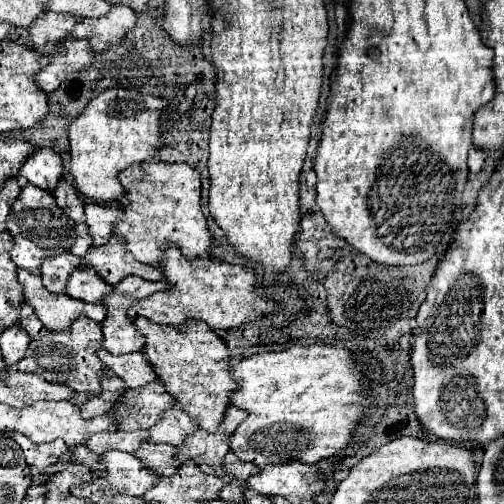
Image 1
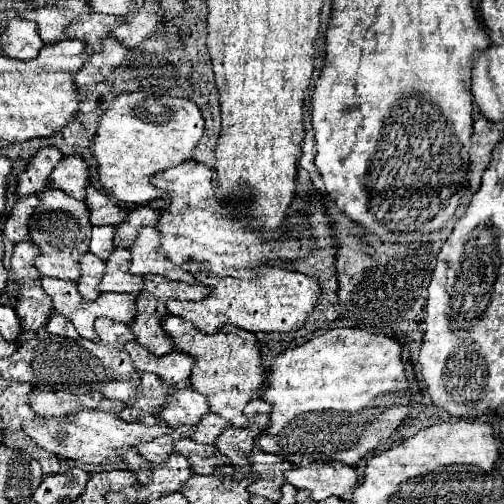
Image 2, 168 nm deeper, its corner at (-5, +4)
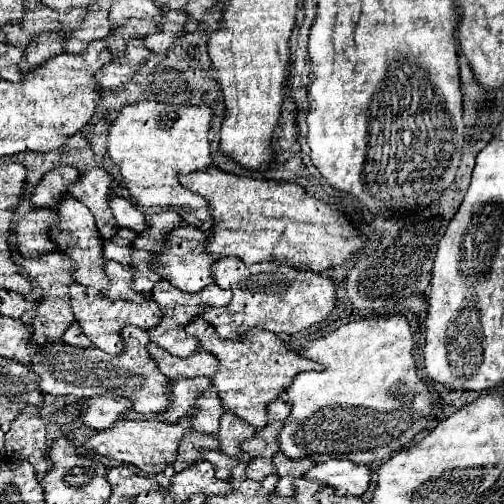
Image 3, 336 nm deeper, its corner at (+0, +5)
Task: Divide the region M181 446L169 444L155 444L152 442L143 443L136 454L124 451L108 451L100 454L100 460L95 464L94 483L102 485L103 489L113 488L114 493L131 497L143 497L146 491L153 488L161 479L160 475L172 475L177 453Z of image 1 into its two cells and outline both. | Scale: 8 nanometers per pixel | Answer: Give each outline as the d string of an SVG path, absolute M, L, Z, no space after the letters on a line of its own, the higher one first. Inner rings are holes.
M146 442L135 455L138 459L144 460L144 463L151 466L159 475L172 475L177 453L180 451L181 446Z
M113 450L99 456L99 462L93 467L93 481L104 490L113 488L119 495L143 497L161 479L151 466L133 453Z

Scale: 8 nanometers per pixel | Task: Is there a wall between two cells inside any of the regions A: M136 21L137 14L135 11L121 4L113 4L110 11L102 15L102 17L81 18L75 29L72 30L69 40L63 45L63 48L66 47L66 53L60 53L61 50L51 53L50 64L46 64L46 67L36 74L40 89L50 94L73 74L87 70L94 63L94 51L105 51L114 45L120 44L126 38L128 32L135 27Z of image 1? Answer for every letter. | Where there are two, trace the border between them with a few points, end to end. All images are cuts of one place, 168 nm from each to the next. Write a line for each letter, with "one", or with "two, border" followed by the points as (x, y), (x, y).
A: two, border (70, 38), (85, 38), (93, 51)

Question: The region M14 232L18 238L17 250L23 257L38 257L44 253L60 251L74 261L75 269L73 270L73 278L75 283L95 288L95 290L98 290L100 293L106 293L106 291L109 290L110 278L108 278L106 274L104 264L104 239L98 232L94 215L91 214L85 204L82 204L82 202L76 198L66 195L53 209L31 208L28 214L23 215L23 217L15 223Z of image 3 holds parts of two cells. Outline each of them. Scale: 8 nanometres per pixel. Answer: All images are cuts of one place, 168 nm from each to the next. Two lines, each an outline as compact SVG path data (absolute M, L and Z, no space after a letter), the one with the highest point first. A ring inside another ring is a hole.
M66 195L57 206L54 206L53 212L58 213L59 222L51 226L49 236L56 243L58 251L74 261L73 278L75 283L95 288L100 293L106 293L109 290L110 278L105 271L104 239L98 232L94 215L85 204L69 195Z
M31 208L31 211L14 225L19 253L23 257L38 257L58 251L56 243L49 236L51 226L58 222L58 213L53 212L53 209Z

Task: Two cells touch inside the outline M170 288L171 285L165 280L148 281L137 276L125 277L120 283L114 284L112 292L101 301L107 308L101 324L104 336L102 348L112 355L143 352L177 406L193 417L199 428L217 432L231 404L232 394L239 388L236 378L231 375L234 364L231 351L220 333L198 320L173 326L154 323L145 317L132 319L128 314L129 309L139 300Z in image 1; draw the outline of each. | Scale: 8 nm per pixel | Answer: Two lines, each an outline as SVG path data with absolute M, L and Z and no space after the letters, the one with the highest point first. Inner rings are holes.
M137 276L125 277L120 283L114 284L112 292L101 301L107 308L106 317L101 324L104 336L102 348L112 353L112 355L143 352L146 344L144 335L136 329L128 311L139 300L145 300L145 298L154 293L168 291L170 288L171 285L165 282L165 280L148 281Z
M145 317L133 319L134 326L144 335L146 344L143 356L151 363L168 394L174 397L177 406L193 417L201 429L219 431L232 394L239 385L231 375L234 360L220 333L207 323L189 320L181 326L162 325Z

